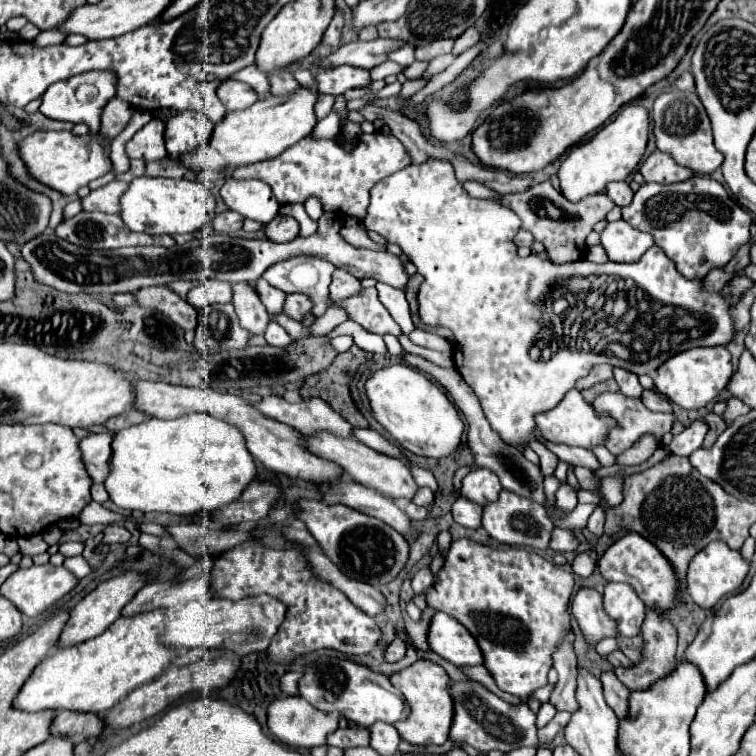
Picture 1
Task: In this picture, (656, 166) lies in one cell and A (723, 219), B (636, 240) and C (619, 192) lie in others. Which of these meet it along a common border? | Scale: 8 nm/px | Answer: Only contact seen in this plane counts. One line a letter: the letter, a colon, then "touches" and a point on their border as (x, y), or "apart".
A: touches (670, 183)
B: apart
C: apart

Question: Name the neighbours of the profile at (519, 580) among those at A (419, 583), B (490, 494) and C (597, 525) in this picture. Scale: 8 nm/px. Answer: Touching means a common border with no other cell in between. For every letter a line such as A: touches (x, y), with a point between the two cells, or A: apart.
A: touches (431, 587)
B: apart
C: apart

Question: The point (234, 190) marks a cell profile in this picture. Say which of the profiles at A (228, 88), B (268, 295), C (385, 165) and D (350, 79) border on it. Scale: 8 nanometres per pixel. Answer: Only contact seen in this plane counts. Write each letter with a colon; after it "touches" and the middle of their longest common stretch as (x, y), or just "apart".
A: apart
B: apart
C: touches (259, 180)
D: apart

